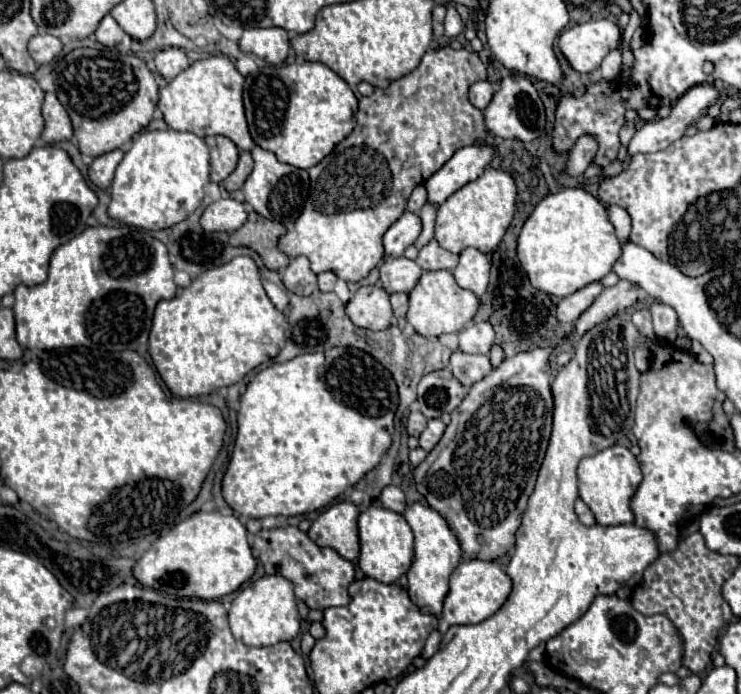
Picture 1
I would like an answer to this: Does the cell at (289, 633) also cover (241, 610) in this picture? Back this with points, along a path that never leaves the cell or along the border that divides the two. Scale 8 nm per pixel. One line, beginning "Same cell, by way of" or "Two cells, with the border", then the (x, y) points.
Same cell, by way of (287, 635), (272, 628), (248, 608)

